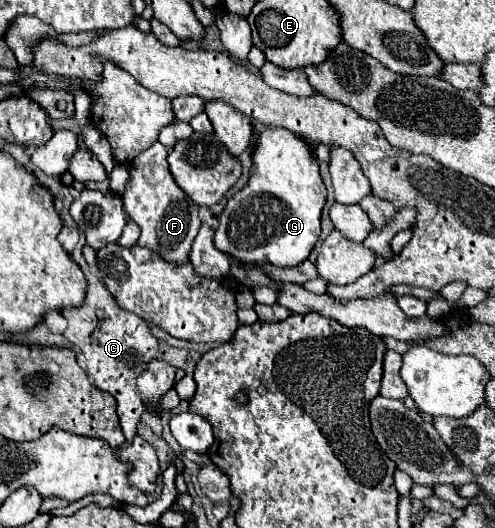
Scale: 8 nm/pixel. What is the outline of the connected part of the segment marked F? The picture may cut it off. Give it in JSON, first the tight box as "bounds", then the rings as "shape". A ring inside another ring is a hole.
{"bounds":[123,141,201,265],"shape":[[[155,141],[147,151],[141,151],[133,159],[131,181],[127,183],[125,191],[127,191],[123,193],[125,211],[141,229],[141,237],[137,245],[155,251],[169,263],[175,265],[187,263],[191,245],[201,227],[199,207],[175,185],[167,165],[167,147]]]}

